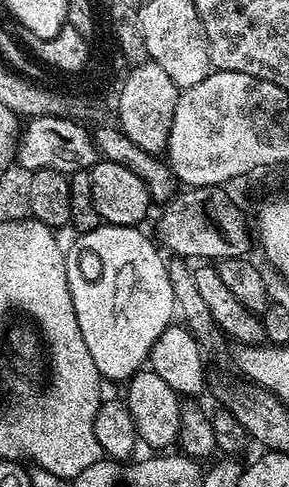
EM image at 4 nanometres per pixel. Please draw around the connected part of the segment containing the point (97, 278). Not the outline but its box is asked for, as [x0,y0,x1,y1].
[66,223,177,382]

